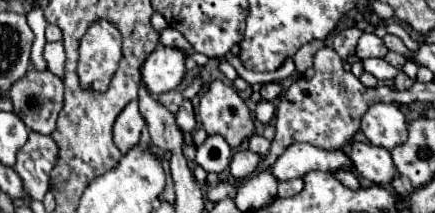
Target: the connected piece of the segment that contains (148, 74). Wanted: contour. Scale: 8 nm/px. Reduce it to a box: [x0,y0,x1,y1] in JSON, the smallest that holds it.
[141,45,185,95]

